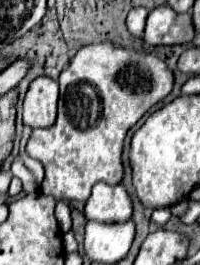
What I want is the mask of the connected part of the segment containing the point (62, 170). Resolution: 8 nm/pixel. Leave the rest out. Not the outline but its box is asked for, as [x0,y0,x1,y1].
[26,41,174,201]

